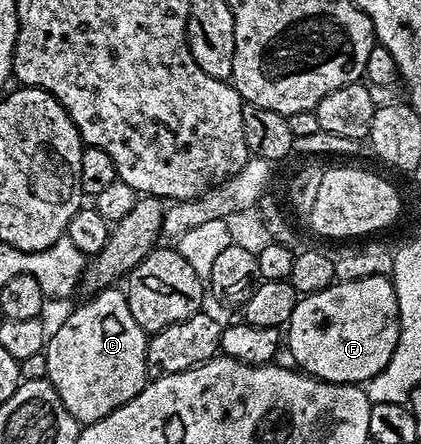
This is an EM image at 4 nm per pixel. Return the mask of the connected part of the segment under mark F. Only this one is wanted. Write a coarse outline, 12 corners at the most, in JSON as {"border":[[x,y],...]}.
{"border":[[384,275],[301,296],[284,339],[325,383],[392,361],[398,302]]}

